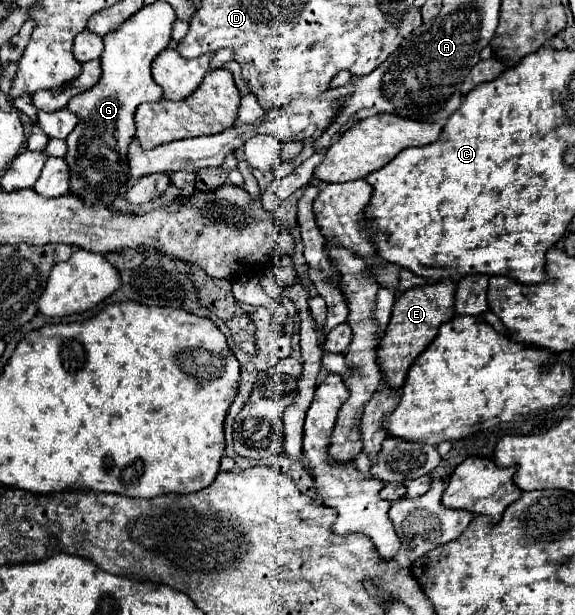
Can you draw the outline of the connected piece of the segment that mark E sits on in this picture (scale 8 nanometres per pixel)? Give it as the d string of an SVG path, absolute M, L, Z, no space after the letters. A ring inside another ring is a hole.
M442 279L432 285L412 287L396 299L388 329L384 331L378 349L380 367L384 367L384 375L388 375L388 383L392 383L392 387L400 387L404 383L410 365L428 347L428 343L432 343L438 327L454 317L454 295L456 283L452 279Z

